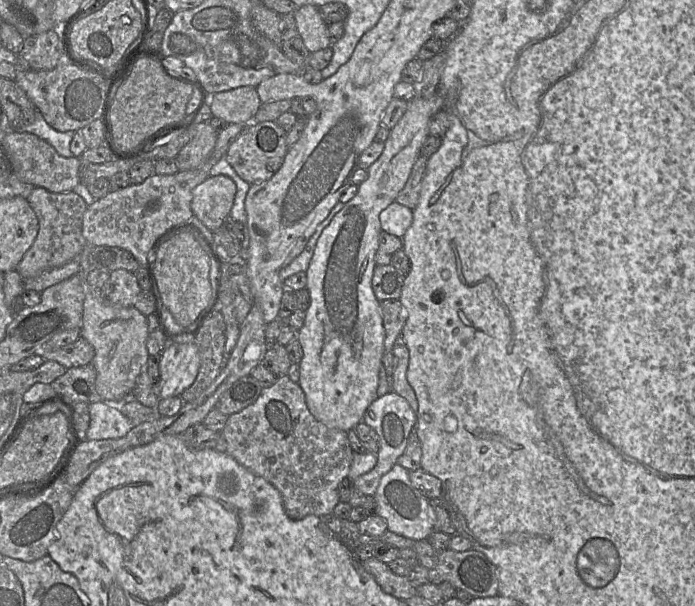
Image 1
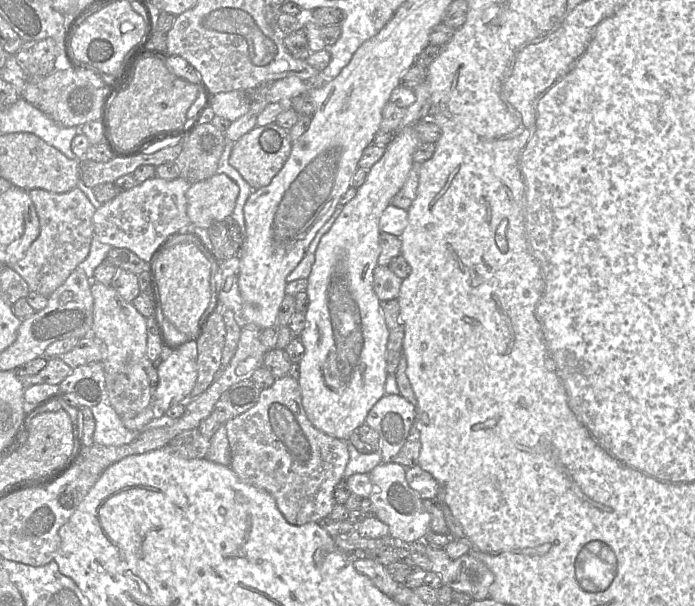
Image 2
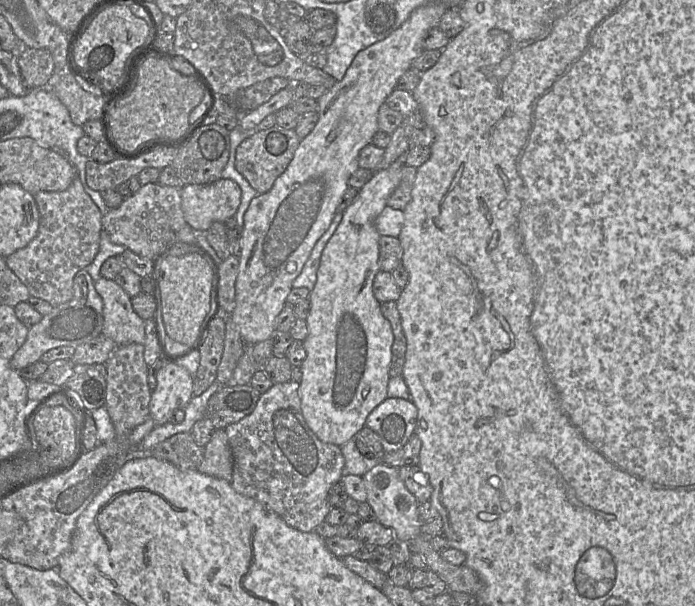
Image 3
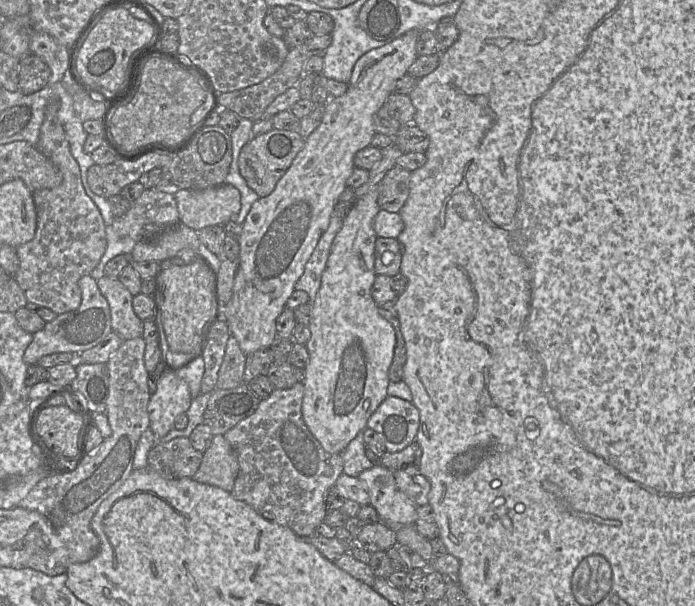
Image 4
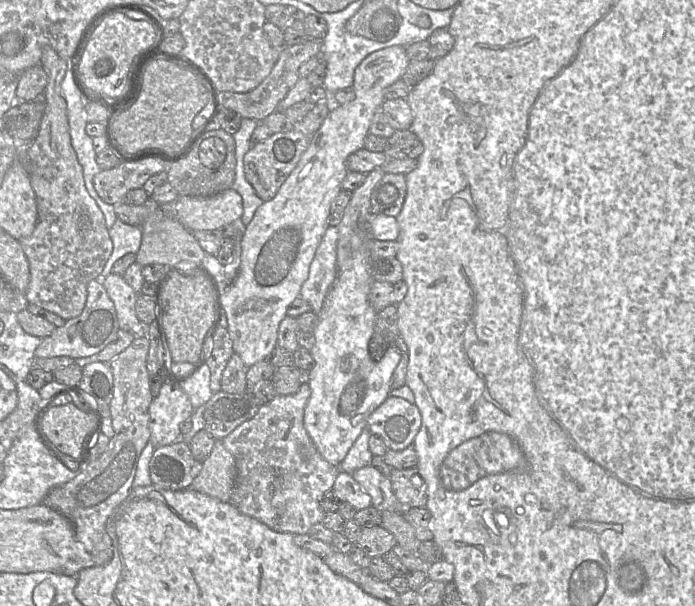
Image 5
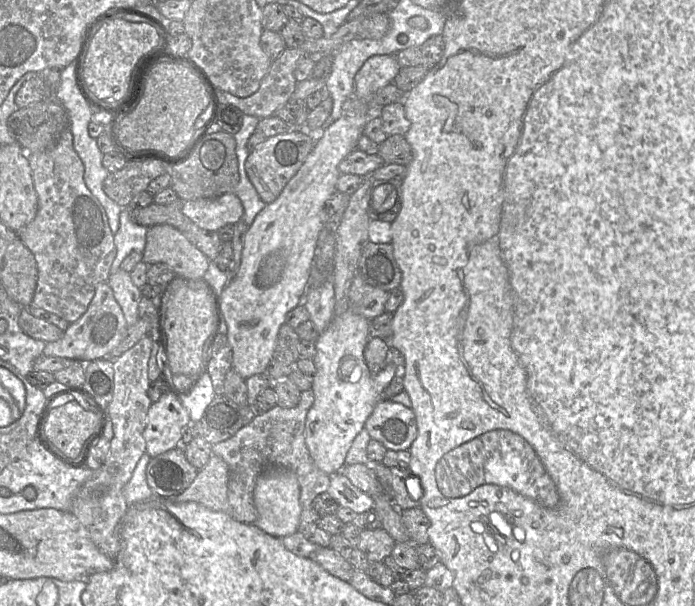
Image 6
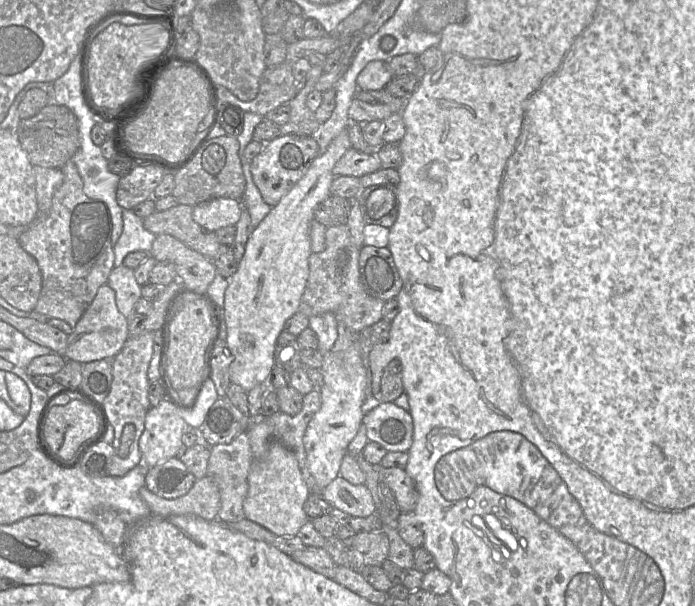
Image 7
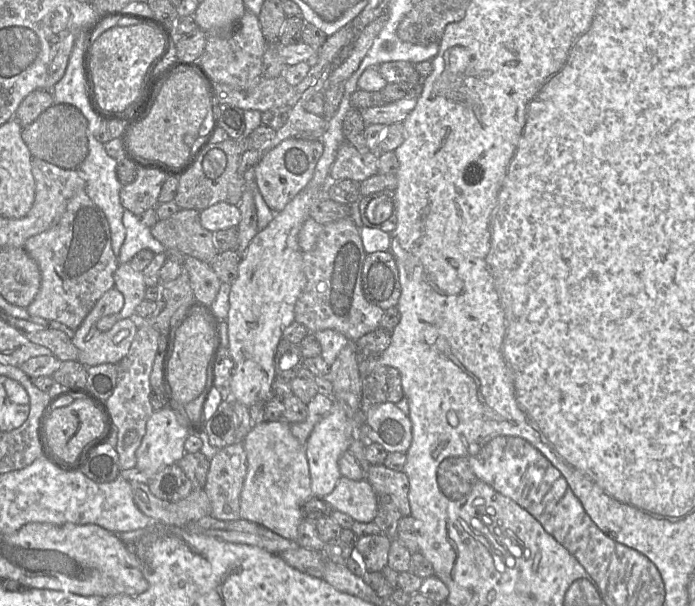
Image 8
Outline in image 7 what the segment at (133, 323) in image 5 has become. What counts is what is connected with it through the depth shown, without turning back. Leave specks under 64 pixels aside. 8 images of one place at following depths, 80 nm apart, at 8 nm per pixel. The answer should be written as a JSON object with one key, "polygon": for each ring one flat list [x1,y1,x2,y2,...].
{"polygon":[[124,265,117,266,109,276,109,284,116,294,119,311,132,321,136,312,135,304,142,297,141,286,137,283,134,270]]}

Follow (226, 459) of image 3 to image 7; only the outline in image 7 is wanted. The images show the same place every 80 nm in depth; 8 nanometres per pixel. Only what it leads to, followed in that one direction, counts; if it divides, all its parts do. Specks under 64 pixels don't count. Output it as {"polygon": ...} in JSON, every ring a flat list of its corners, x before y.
{"polygon":[[209,476,196,480,189,492,175,499,159,497,144,485,139,495,155,517,192,515,204,520,216,520,220,509,220,492]]}

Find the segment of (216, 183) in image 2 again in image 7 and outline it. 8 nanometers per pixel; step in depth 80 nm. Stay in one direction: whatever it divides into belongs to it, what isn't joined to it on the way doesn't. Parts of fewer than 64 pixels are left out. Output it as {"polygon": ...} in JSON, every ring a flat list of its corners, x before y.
{"polygon":[[217,198,193,207,193,220,204,229,215,232,226,226,235,226,242,212,241,202]]}

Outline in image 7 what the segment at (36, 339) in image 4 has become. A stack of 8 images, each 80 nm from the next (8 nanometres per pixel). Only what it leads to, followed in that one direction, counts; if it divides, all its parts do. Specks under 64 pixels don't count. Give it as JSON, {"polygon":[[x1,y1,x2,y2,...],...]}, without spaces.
{"polygon":[[110,285,100,289,92,304,68,335,67,348,63,357,81,364,101,359,113,359,124,347,129,338,128,319,116,305,116,294]]}

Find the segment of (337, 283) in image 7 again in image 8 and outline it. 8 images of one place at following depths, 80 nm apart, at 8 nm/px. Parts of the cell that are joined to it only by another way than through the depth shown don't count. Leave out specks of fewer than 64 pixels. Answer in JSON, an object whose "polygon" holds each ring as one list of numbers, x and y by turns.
{"polygon":[[351,217,325,225,315,247,303,253,306,285,294,307,294,319,310,333,332,329,350,341,380,327,384,310,369,302,362,288,362,271,367,253,364,250,359,226]]}

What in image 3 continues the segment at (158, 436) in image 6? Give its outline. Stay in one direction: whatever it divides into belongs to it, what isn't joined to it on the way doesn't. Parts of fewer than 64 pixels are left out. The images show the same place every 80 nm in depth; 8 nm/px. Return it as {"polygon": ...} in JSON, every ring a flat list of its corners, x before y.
{"polygon":[[164,363,157,372,157,386,151,394,149,404,150,417,155,425,163,425,170,422,174,412,178,409,185,410,185,407,194,397,194,377,177,363]]}

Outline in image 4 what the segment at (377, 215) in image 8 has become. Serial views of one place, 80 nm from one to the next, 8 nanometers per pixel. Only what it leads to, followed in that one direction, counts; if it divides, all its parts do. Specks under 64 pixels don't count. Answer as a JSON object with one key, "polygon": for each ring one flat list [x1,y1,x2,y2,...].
{"polygon":[[395,165,378,185,378,205,380,210,399,213,410,192,411,172]]}

